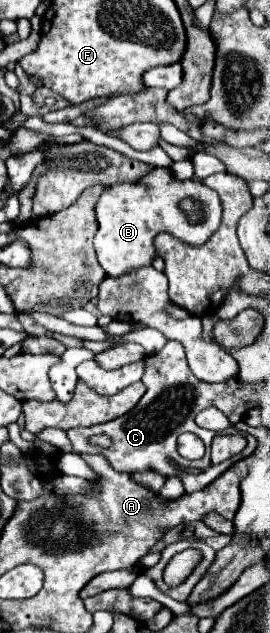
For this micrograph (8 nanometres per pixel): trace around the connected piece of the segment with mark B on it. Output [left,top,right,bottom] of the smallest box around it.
[94,166,222,276]

